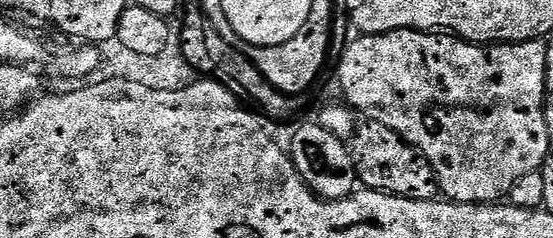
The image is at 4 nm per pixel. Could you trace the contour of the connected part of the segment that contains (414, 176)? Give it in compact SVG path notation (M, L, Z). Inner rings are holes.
M369 120L356 129L351 151L358 181L366 189L412 200L436 200L442 195L441 183L429 159L418 148L412 148L398 132L377 120Z

